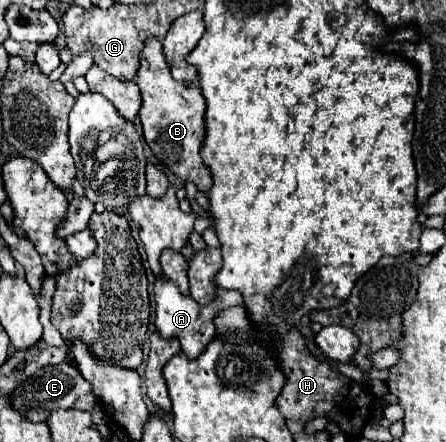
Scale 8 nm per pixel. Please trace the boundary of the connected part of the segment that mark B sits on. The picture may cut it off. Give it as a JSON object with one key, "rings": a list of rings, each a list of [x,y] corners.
{"rings":[[[149,38],[145,42],[145,48],[141,52],[141,68],[137,72],[137,86],[141,88],[141,100],[143,100],[141,110],[139,110],[139,120],[143,124],[145,142],[153,150],[155,158],[159,160],[159,164],[165,170],[173,172],[183,182],[193,182],[197,186],[197,190],[207,196],[207,188],[211,188],[211,170],[203,164],[203,158],[201,158],[205,104],[203,104],[203,94],[199,92],[199,86],[173,80],[171,70],[169,70],[169,62],[167,62],[167,58],[163,58],[163,48],[161,48],[161,42],[157,38]]]}

